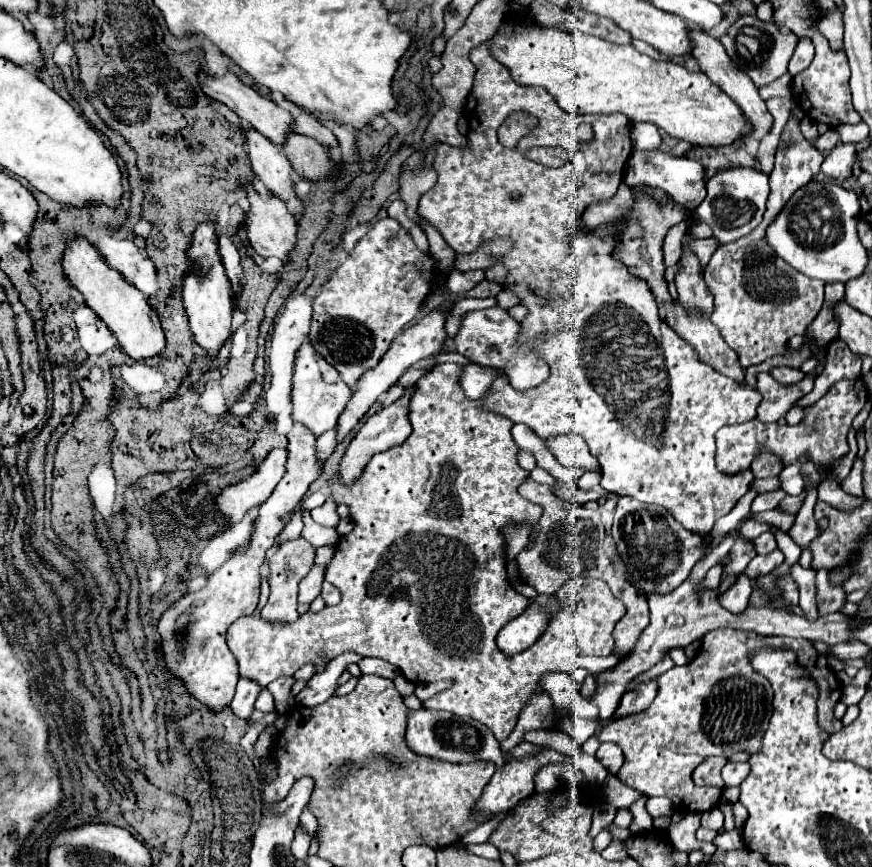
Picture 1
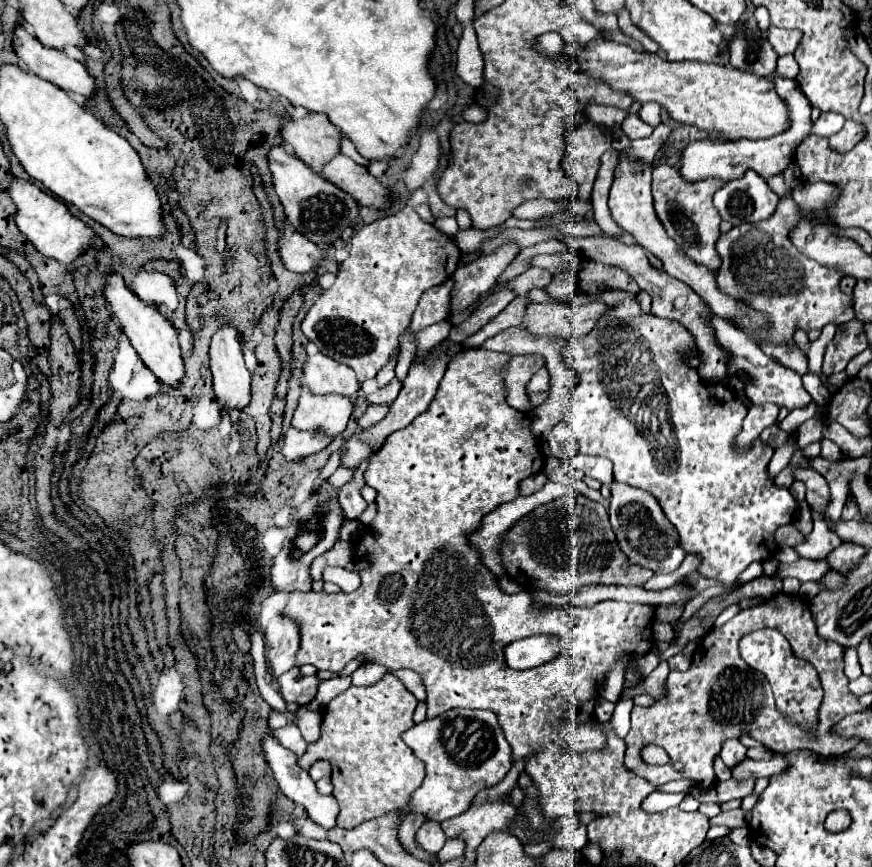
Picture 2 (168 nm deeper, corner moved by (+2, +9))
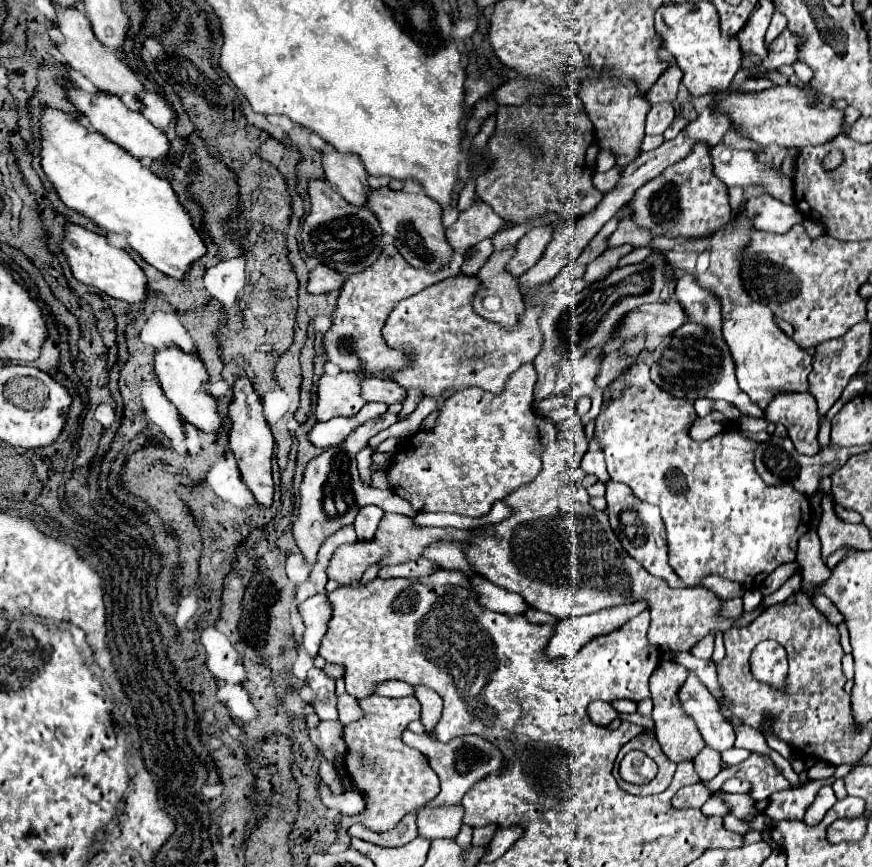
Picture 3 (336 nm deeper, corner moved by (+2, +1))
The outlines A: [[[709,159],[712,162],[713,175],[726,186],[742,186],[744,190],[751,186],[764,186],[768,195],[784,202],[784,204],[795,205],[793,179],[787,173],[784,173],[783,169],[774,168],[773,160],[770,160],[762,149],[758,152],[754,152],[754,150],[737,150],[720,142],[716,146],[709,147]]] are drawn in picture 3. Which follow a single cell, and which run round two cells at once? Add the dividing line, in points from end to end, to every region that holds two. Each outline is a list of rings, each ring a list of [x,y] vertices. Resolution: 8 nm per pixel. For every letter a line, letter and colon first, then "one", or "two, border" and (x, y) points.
A: one

